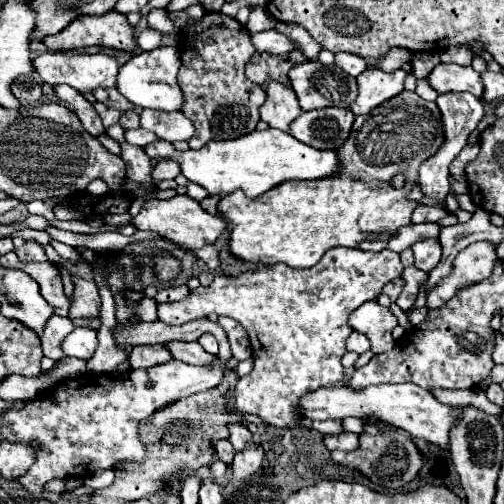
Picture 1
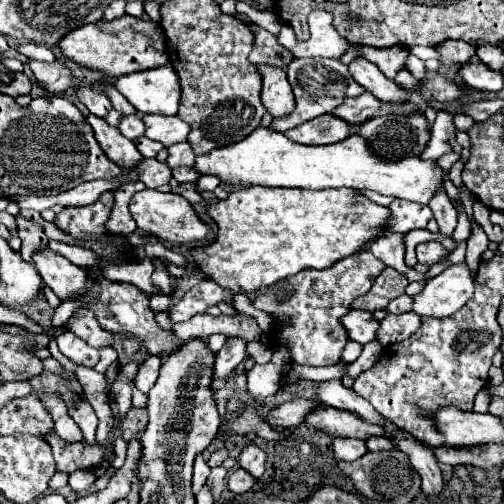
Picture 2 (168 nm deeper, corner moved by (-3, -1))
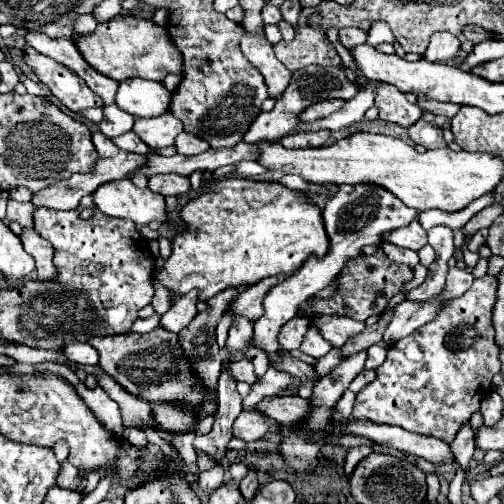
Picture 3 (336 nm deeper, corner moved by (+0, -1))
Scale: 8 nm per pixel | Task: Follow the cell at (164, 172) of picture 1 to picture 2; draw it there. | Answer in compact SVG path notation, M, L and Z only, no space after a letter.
M189 142L171 146L171 148L167 148L167 150L169 150L169 158L167 158L167 166L169 166L169 168L193 166L193 164L195 164L195 154L193 154Z

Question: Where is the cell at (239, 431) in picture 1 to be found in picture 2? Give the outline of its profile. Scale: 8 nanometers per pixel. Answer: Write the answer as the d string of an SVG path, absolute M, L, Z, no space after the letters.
M249 442L249 444L243 448L241 456L239 456L239 464L241 464L247 472L251 472L253 478L259 478L259 476L263 474L263 470L265 470L265 452Z

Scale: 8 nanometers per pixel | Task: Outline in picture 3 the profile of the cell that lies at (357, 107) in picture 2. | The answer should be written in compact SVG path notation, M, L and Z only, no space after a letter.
M326 100L326 102L316 102L312 106L308 106L302 114L300 114L300 120L302 122L312 122L314 118L324 118L336 110L340 110L340 106L344 106L342 100Z

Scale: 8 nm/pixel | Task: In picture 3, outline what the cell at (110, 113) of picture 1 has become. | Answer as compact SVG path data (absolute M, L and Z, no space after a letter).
M30 46L22 48L24 62L30 70L38 76L42 84L50 88L50 92L72 112L80 112L84 108L102 108L104 102L96 98L96 94L86 86L84 80L78 78L76 72L68 70L60 62L42 56L40 52L32 50Z

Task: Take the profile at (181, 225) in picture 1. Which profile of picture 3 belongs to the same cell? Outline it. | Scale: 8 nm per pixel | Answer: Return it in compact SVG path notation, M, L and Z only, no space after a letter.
M128 178L102 184L94 192L94 206L82 210L80 216L90 218L94 210L110 218L130 218L138 226L152 220L158 220L162 224L168 222L162 194L156 194L150 188L138 188Z

